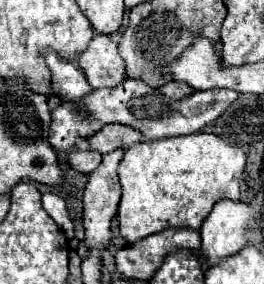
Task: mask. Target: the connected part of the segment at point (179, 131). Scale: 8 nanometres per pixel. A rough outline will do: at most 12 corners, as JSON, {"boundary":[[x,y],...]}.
{"boundary":[[142,81],[52,109],[48,143],[72,151],[110,123],[146,141],[214,123],[238,93],[174,101]]}

